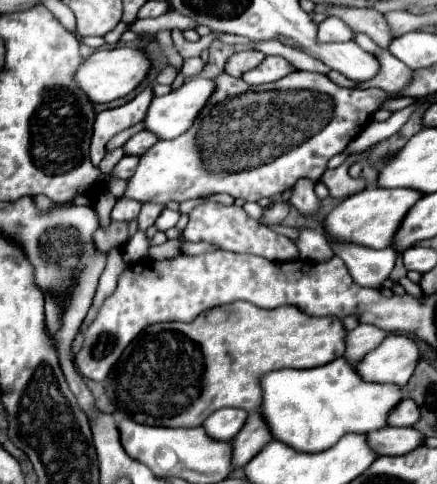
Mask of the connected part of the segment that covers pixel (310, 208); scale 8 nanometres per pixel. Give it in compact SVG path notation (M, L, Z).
M300 179L294 185L292 197L290 197L290 205L302 215L302 217L310 217L316 215L320 211L320 199L314 193L314 181L310 179Z

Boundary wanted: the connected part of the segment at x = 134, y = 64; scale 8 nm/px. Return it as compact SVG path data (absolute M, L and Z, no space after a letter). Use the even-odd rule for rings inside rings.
M130 47L100 49L80 65L76 81L92 103L108 103L118 97L126 97L130 91L134 91L146 79L150 69L152 69L152 59L146 51Z

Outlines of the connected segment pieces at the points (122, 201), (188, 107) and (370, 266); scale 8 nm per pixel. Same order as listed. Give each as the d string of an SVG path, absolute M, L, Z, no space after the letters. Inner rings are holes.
M118 197L116 205L112 209L112 219L114 221L134 221L134 219L138 219L140 207L142 207L142 203L138 203L134 199Z
M192 77L184 81L180 89L162 97L154 97L144 117L146 129L160 139L180 137L186 129L190 129L190 123L194 123L212 93L214 81Z
M330 245L334 255L344 261L352 279L362 287L378 287L392 271L396 251L388 249L362 249L362 245Z

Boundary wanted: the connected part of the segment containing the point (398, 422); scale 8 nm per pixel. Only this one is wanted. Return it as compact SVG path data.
M410 399L398 403L388 417L388 423L394 427L412 427L414 421L418 421L418 405L414 405Z

